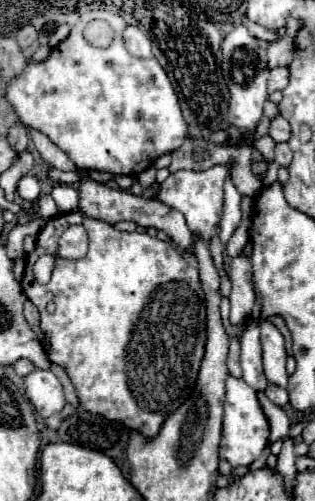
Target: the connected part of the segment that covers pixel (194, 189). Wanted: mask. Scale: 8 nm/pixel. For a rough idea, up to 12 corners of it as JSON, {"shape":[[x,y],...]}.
{"shape":[[225,166],[179,170],[159,202],[209,240],[219,230]]}

